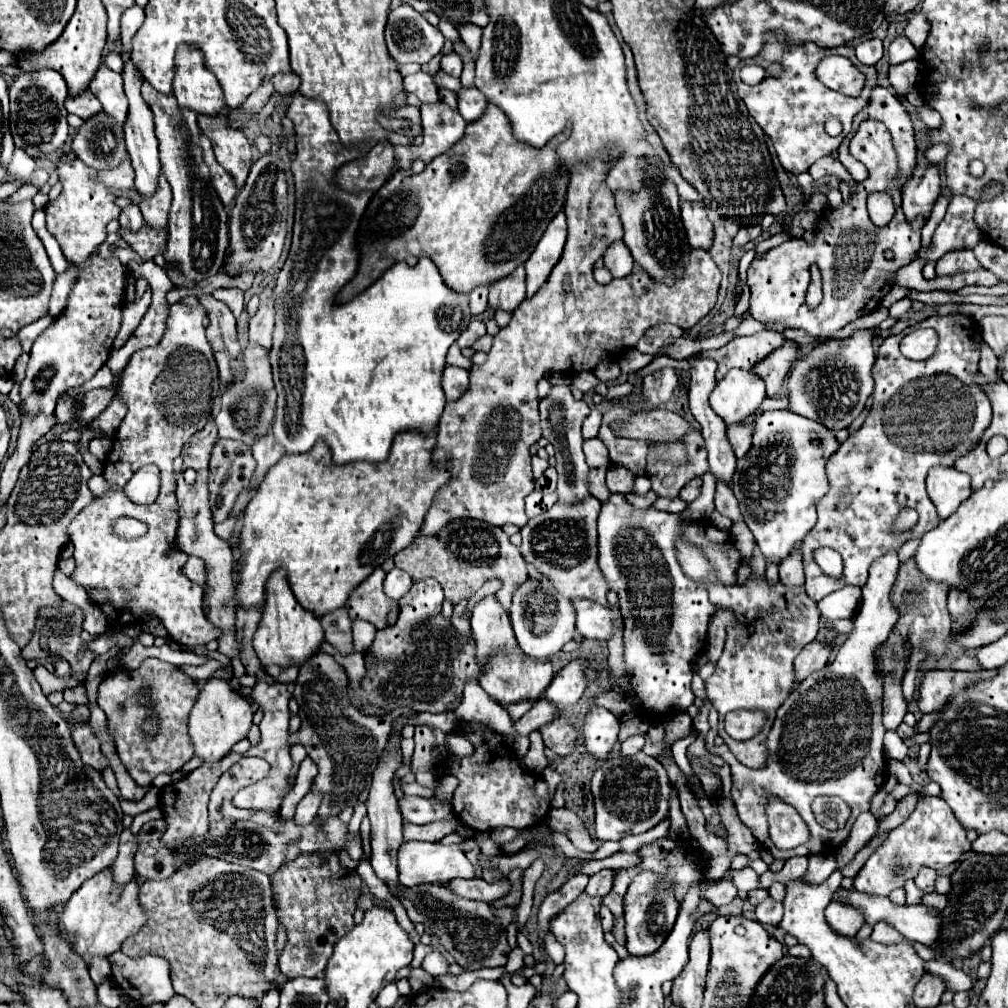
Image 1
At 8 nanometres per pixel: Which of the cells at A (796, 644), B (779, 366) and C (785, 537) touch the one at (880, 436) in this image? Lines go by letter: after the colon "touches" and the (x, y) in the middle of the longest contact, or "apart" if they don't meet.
A: touches (808, 595)
B: apart
C: touches (823, 496)

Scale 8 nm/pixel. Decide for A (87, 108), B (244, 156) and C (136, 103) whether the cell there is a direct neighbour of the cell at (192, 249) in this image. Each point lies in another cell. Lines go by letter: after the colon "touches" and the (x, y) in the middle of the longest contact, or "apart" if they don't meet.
A: apart
B: touches (198, 125)
C: touches (153, 126)

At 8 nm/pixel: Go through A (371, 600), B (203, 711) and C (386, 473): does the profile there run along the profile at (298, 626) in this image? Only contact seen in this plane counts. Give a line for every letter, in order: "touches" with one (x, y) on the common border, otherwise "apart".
A: apart
B: apart
C: touches (290, 590)

